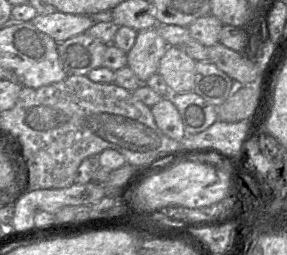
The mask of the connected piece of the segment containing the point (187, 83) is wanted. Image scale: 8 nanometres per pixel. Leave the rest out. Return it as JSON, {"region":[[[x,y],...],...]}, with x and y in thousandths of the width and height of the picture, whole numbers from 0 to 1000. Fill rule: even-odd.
{"region":[[[585,180],[557,235],[551,286],[571,306],[592,369],[676,357],[683,239],[617,180]]]}

